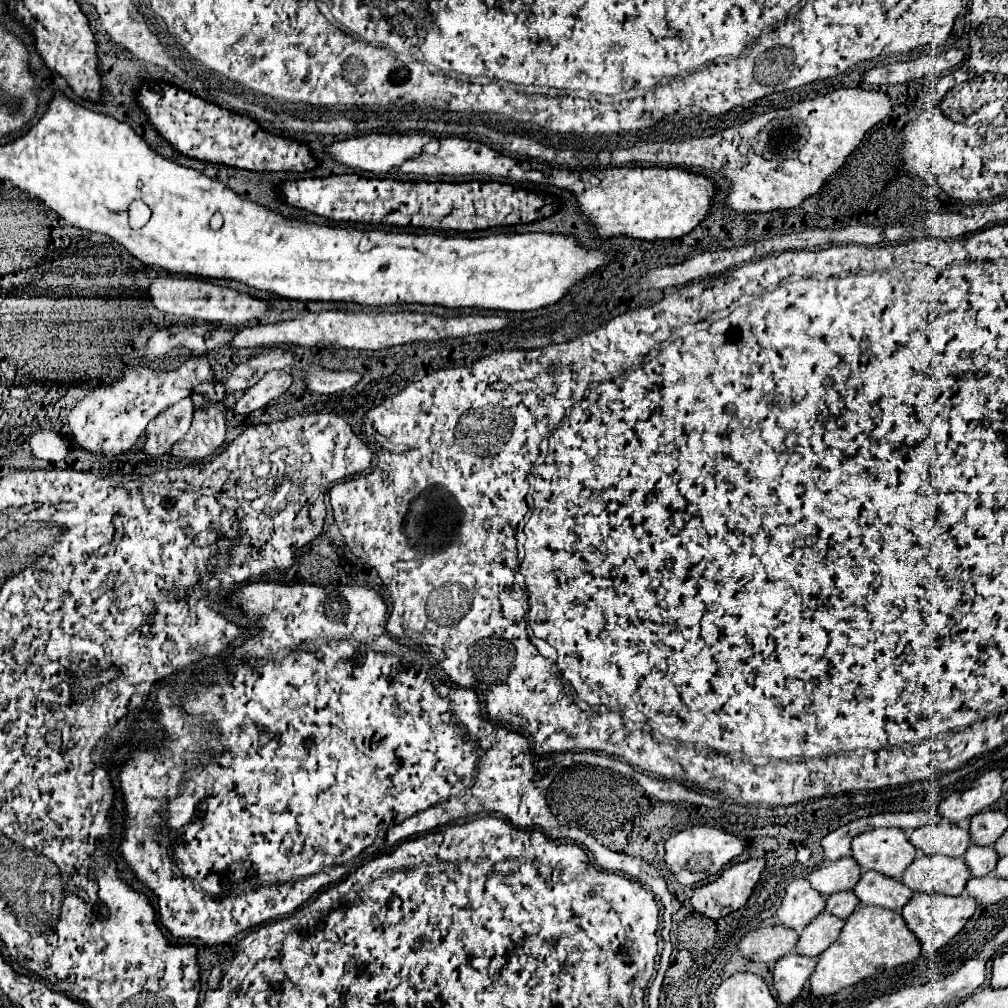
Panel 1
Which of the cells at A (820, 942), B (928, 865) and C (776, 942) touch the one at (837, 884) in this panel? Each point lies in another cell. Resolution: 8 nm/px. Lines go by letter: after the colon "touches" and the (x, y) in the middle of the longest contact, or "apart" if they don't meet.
A: apart
B: apart
C: apart

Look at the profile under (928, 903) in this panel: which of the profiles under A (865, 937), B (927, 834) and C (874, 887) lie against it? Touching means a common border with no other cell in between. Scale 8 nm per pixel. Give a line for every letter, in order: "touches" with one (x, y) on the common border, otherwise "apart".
A: touches (910, 929)
B: apart
C: touches (907, 902)

